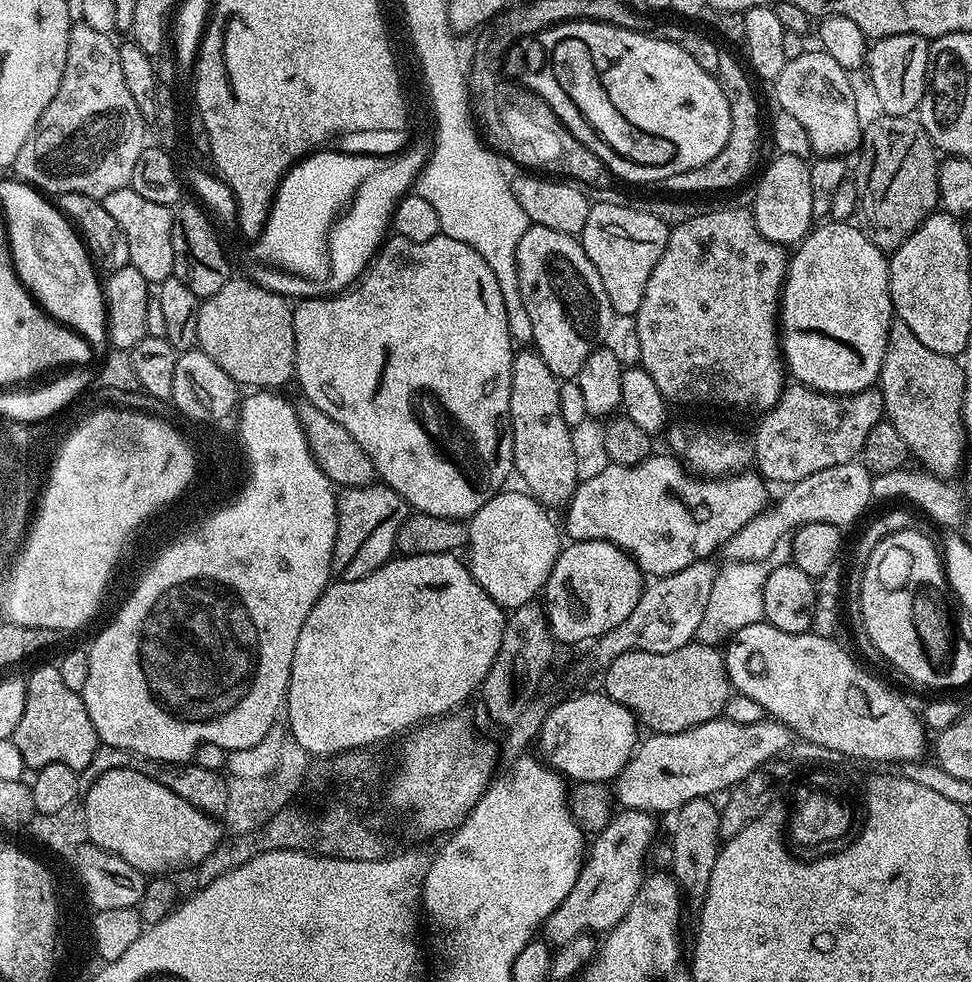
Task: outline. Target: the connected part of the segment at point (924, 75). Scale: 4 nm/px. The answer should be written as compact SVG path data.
M894 34L881 36L868 49L866 75L872 81L878 99L882 102L882 110L889 116L912 116L920 107L920 99L924 96L924 87L928 85L928 45L929 37L918 34Z

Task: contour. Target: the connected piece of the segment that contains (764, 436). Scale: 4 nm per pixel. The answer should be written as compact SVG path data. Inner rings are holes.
M789 383L778 403L759 417L760 425L754 437L755 471L773 485L787 486L798 483L802 478L810 478L810 474L818 474L818 470L853 463L866 442L866 434L870 434L882 419L885 419L884 399L879 387L873 386L849 396L831 396L815 392L805 384Z

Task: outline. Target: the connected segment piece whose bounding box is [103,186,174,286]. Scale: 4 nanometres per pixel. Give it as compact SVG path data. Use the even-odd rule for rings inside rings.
M130 186L106 194L103 202L114 222L122 226L122 234L126 234L126 246L130 246L130 264L134 266L134 270L138 270L138 274L142 274L142 278L146 278L152 286L158 286L166 278L170 278L174 270L173 209L169 205L142 198L142 194L138 194Z

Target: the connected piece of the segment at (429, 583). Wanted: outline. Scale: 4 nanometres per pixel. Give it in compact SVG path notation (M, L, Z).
M422 554L421 556L400 556L383 564L366 578L346 582L336 580L329 583L328 588L314 602L310 614L306 614L306 622L302 622L302 634L298 634L298 646L294 650L294 662L288 679L288 695L286 697L286 719L289 729L298 744L308 753L309 757L325 756L331 758L346 752L368 750L372 744L380 744L399 732L407 733L425 722L443 718L455 713L459 704L464 704L472 696L472 691L479 689L484 683L490 666L494 666L494 658L498 658L498 648L502 646L502 632L506 619L505 609L478 586L472 577L471 567L460 561L456 554Z

